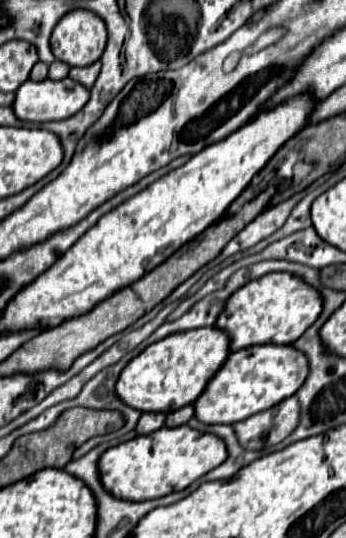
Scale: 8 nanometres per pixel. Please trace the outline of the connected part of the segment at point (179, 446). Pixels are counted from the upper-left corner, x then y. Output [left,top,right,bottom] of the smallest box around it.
[97,426,227,500]

